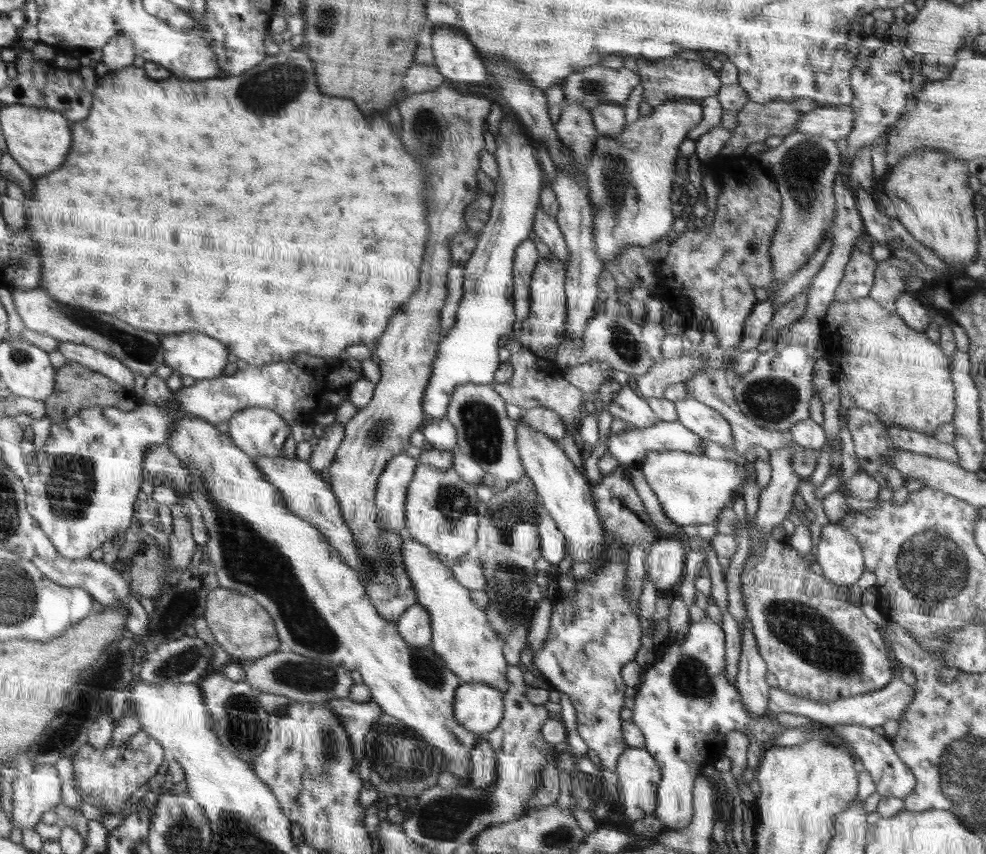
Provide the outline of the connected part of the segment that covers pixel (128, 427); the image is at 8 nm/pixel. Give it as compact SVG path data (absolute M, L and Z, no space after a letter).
M152 403L135 406L132 411L122 411L114 407L99 407L93 406L81 411L78 414L71 416L69 419L65 419L59 423L52 423L48 440L34 453L37 454L39 469L36 475L29 476L25 483L26 499L25 502L28 505L28 512L32 514L37 524L41 526L41 530L58 544L58 553L62 557L70 560L76 560L76 558L86 559L90 557L90 554L100 549L105 543L110 543L110 538L122 530L126 531L130 526L130 520L134 516L134 500L136 496L141 492L141 484L144 482L144 468L143 462L147 450L153 446L153 444L167 444L167 440L170 438L170 434L173 431L173 414L168 411L165 412L163 408Z

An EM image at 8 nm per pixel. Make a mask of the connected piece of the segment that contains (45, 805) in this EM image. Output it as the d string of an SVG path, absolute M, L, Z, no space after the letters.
M40 765L33 772L16 776L12 782L12 816L14 830L34 829L45 812L54 810L61 800L61 783L54 766Z

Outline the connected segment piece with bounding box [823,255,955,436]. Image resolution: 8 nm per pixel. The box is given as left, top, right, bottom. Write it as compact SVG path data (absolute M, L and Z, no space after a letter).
M890 256L877 261L874 284L868 296L843 301L835 300L829 304L824 315L825 329L835 330L840 340L848 340L842 344L844 354L838 362L841 406L862 408L873 412L886 426L909 428L927 435L932 435L943 424L953 420L955 415L954 385L949 375L949 362L938 344L932 342L924 333L907 326L896 312L896 299L905 293L907 288L906 273L916 275L910 263Z

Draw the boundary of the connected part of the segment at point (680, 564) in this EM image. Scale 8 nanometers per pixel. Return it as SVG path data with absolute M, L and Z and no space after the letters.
M680 534L675 538L659 538L647 550L646 572L658 594L675 586L681 578L687 558L687 540Z

